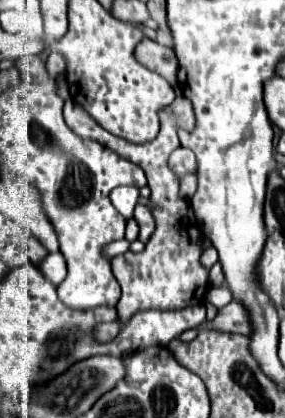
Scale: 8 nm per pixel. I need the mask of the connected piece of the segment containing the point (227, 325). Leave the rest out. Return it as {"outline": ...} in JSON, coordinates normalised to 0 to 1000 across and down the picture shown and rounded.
{"outline":[[[811,720],[782,739],[768,739],[761,758],[747,768],[719,768],[705,787],[740,787],[740,792],[775,792],[775,797],[846,797],[846,801],[881,801],[881,773],[874,754],[839,730],[832,720]]]}

